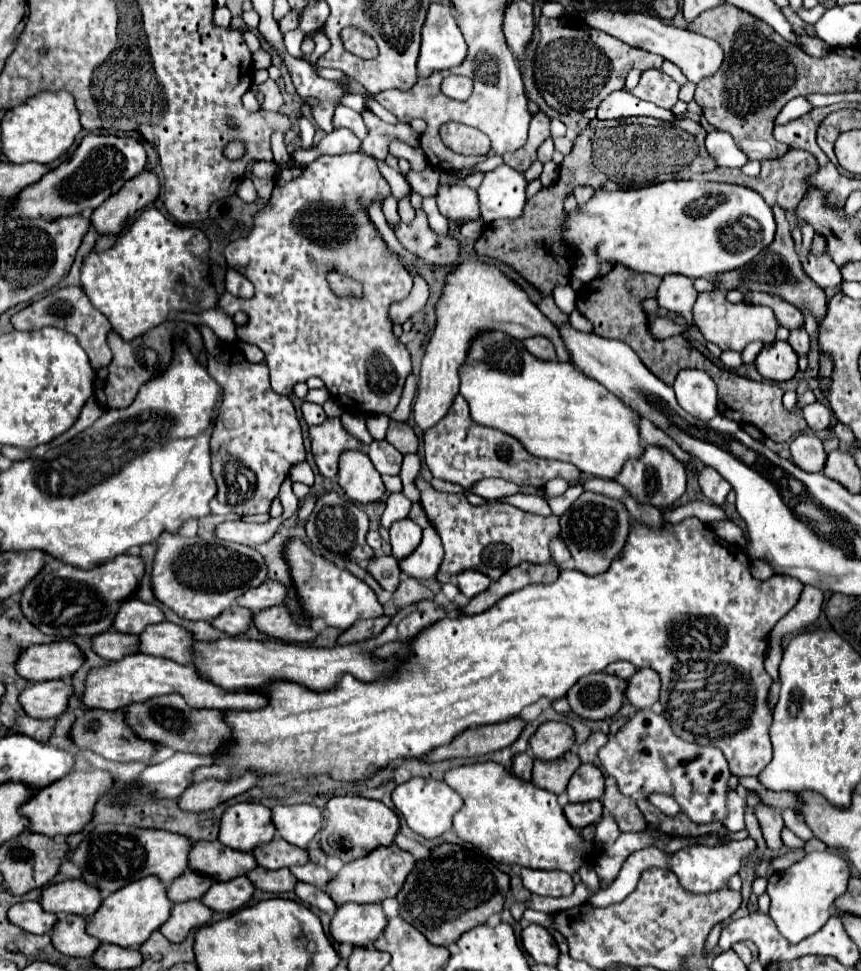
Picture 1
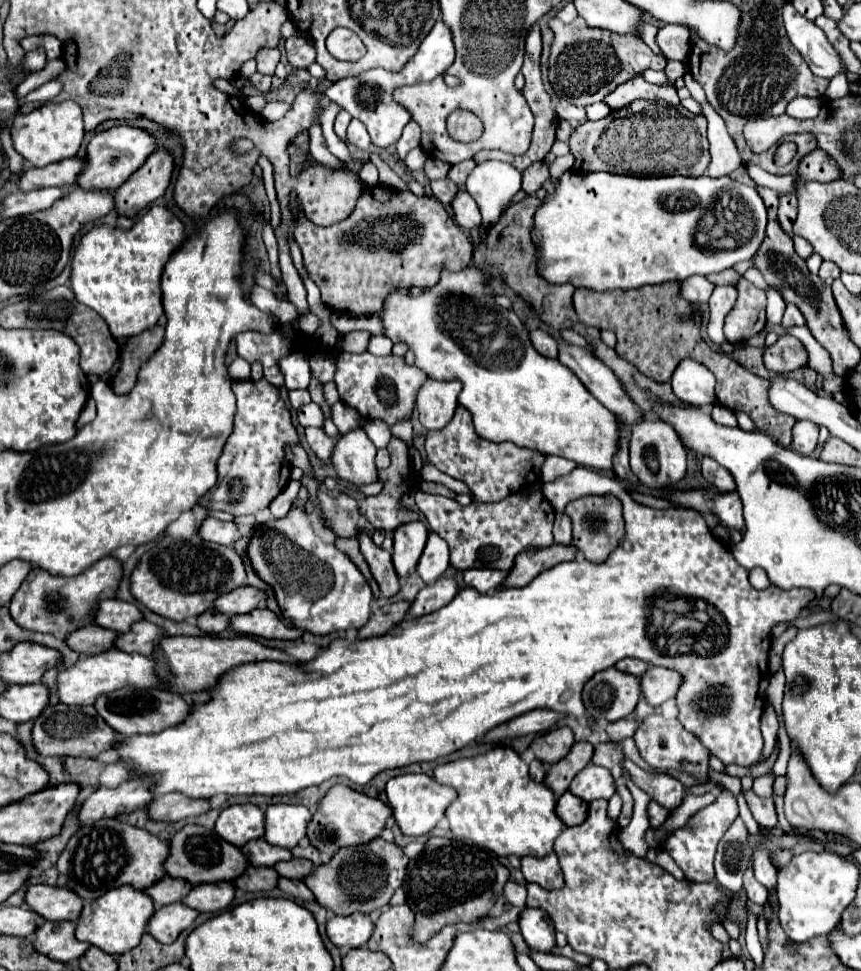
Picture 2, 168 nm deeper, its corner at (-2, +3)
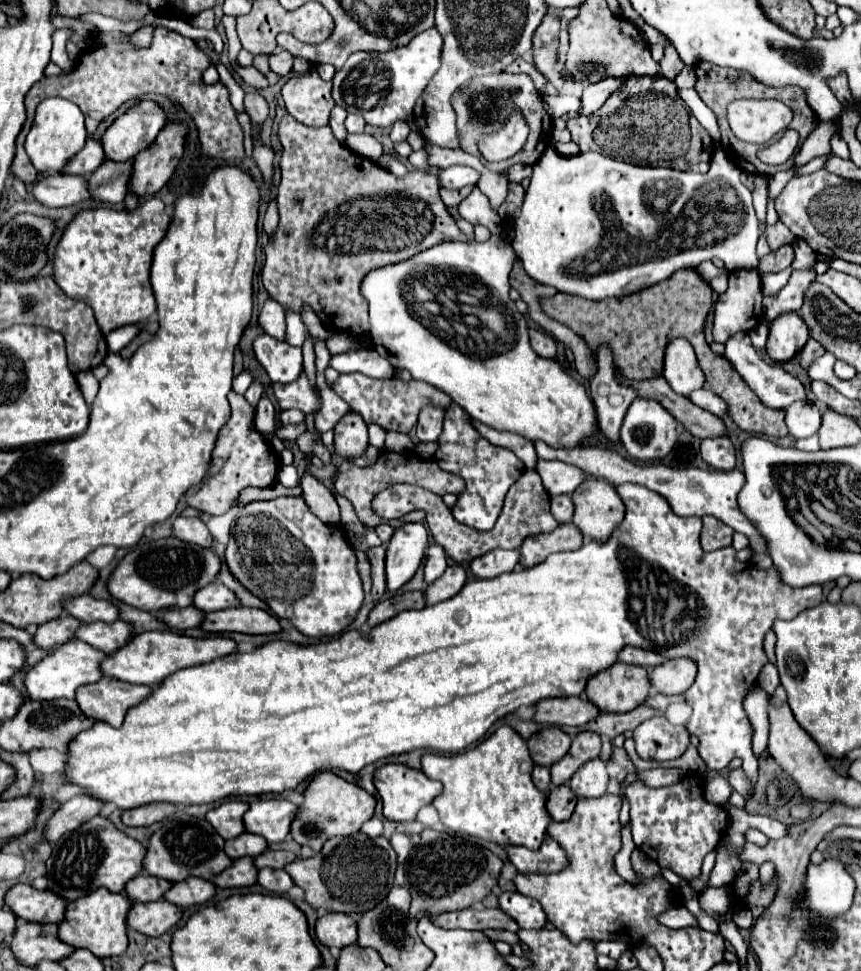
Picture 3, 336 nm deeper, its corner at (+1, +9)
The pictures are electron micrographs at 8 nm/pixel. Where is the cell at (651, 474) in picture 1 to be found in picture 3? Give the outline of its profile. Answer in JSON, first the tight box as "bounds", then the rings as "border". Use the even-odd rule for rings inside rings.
{"bounds":[620,399,678,461],"border":[[[634,399],[624,417],[620,439],[632,459],[658,461],[658,459],[664,459],[674,449],[678,441],[678,423],[660,403],[648,401],[648,399]]]}

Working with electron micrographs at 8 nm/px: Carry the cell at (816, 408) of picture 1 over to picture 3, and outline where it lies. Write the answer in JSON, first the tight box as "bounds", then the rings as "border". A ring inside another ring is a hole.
{"bounds":[795,434,820,451],"border":[[[818,434],[806,439],[798,439],[795,447],[804,451],[818,451],[820,449]]]}

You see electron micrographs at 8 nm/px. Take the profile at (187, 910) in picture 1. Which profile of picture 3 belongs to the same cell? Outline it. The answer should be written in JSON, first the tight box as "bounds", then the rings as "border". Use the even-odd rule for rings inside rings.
{"bounds":[128,899,182,937],"border":[[[158,899],[152,903],[134,903],[128,913],[128,925],[148,937],[158,937],[170,931],[182,919],[182,909]]]}

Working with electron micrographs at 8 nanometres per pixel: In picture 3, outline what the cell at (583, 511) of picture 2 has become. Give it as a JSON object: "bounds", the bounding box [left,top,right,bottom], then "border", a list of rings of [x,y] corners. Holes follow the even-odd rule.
{"bounds":[572,479,624,543],"border":[[[588,479],[574,493],[572,523],[596,543],[606,543],[624,519],[624,503],[616,489],[602,479]]]}

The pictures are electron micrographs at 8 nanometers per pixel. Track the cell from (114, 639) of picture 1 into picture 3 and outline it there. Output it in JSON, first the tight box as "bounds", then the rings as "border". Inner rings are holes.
{"bounds":[34,615,82,649],"border":[[[62,615],[50,623],[44,623],[38,627],[36,635],[34,635],[34,641],[36,645],[40,645],[42,649],[54,649],[54,647],[60,647],[62,643],[68,643],[70,639],[76,639],[74,637],[74,631],[78,631],[82,623],[78,619],[74,619],[72,615]]]}

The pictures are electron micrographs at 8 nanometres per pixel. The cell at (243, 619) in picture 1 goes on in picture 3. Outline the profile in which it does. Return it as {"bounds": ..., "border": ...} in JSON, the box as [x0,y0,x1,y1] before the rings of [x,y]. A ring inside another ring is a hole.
{"bounds":[158,605,204,629],"border":[[[190,605],[190,607],[184,607],[184,609],[172,607],[172,609],[166,609],[166,611],[160,611],[158,615],[170,627],[176,627],[176,629],[192,629],[192,627],[198,627],[198,623],[202,623],[204,611],[198,611],[194,605]]]}

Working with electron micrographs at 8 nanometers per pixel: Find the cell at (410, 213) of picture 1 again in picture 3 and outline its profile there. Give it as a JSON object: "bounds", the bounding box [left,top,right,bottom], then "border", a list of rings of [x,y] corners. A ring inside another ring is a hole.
{"bounds":[346,133,382,161],"border":[[[360,133],[358,135],[348,135],[346,145],[350,149],[356,149],[358,155],[362,155],[362,157],[366,157],[370,161],[376,161],[380,157],[380,153],[382,153],[380,141],[376,137],[372,137],[372,135],[360,135]]]}

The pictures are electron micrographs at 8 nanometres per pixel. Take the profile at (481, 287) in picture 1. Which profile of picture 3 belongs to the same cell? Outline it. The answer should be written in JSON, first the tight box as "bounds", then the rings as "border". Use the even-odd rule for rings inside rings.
{"bounds":[418,407,444,443],"border":[[[424,407],[418,415],[418,439],[428,443],[436,441],[438,435],[442,433],[442,423],[444,423],[444,413],[442,407]]]}

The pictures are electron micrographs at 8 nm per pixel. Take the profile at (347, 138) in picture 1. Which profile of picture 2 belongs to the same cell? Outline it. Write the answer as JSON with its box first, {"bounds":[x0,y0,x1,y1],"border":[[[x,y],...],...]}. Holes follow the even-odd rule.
{"bounds":[347,119,371,151],"border":[[[351,119],[349,129],[347,129],[347,143],[355,145],[355,147],[359,147],[359,149],[369,151],[371,139],[369,139],[369,133],[367,133],[367,129],[365,129],[365,125],[363,125],[361,121]]]}

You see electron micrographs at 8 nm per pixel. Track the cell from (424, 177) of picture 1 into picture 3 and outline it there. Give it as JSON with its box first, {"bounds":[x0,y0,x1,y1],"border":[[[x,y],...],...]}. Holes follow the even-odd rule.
{"bounds":[440,187,472,205],"border":[[[440,187],[440,197],[446,205],[458,205],[470,191],[472,191],[472,187],[464,187],[458,191],[446,191],[446,187]]]}

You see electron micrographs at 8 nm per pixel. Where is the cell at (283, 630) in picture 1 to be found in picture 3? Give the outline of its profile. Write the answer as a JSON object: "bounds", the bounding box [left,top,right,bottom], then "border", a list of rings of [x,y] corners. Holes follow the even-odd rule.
{"bounds":[202,607,282,635],"border":[[[232,607],[232,609],[206,613],[202,629],[210,633],[240,631],[240,633],[250,633],[250,635],[282,631],[274,615],[270,615],[264,609],[254,609],[254,607]]]}

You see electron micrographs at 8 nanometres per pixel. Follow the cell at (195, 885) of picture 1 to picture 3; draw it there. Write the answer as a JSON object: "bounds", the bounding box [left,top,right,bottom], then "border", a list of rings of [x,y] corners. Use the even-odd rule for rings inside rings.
{"bounds":[126,873,172,903],"border":[[[140,873],[132,881],[126,883],[126,895],[132,897],[136,903],[146,903],[146,901],[158,901],[164,897],[164,893],[172,887],[170,881],[152,877],[148,873]]]}

